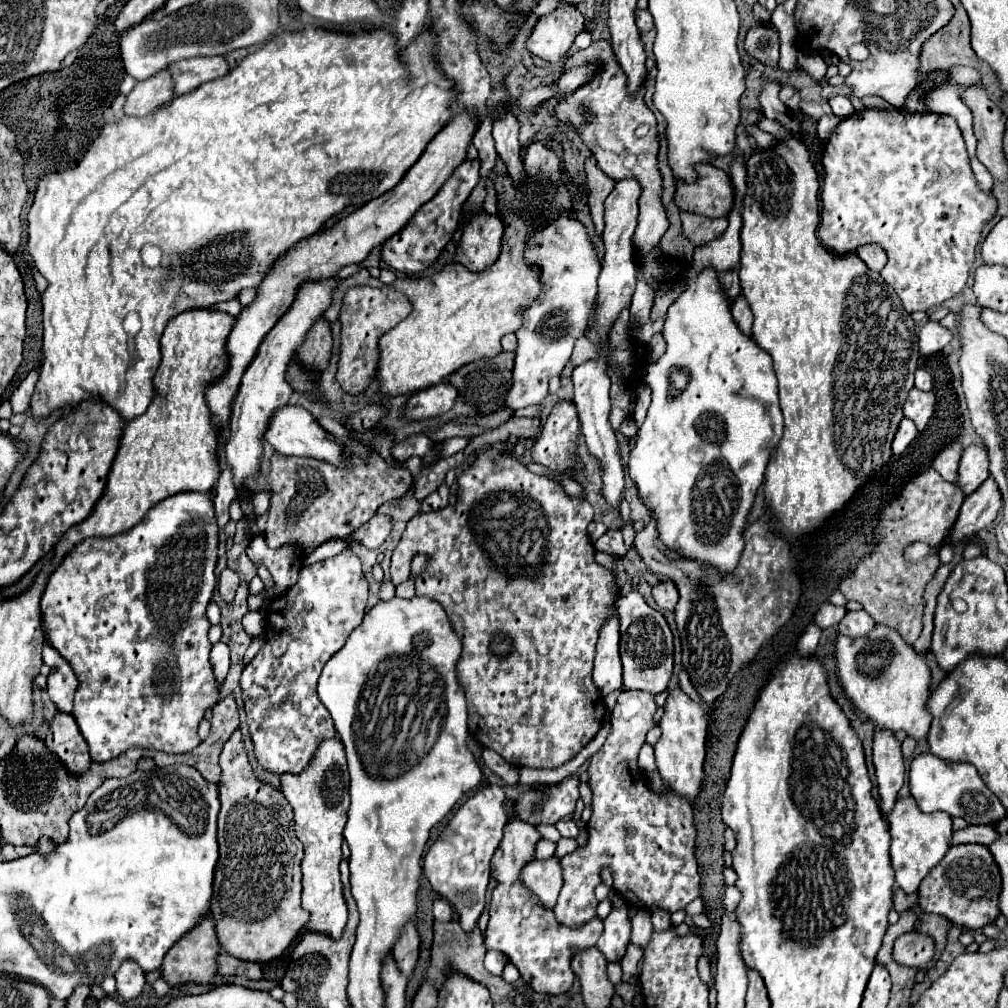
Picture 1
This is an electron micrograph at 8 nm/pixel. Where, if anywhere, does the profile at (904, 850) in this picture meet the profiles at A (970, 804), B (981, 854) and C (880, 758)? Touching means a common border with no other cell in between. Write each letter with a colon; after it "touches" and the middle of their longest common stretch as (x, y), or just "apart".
A: touches (929, 812)
B: touches (932, 868)
C: touches (892, 808)

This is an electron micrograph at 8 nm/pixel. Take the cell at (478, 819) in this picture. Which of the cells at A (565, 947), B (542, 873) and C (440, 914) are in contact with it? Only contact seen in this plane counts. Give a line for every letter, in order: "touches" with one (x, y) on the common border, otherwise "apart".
A: touches (497, 847)
B: apart
C: touches (449, 904)

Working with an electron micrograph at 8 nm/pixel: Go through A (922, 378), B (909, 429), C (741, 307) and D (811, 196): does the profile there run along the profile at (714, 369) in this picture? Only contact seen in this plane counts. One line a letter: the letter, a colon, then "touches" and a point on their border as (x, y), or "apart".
A: apart
B: apart
C: touches (737, 325)
D: touches (778, 403)

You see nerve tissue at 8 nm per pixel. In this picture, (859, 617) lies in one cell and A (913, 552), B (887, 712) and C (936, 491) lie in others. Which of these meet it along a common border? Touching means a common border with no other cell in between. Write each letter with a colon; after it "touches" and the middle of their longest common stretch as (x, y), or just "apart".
A: apart
B: touches (856, 636)
C: touches (869, 615)

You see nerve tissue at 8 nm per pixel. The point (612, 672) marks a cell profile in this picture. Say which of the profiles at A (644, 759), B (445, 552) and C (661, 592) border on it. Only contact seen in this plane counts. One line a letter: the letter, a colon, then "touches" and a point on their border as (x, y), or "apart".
A: apart
B: touches (594, 656)
C: apart

